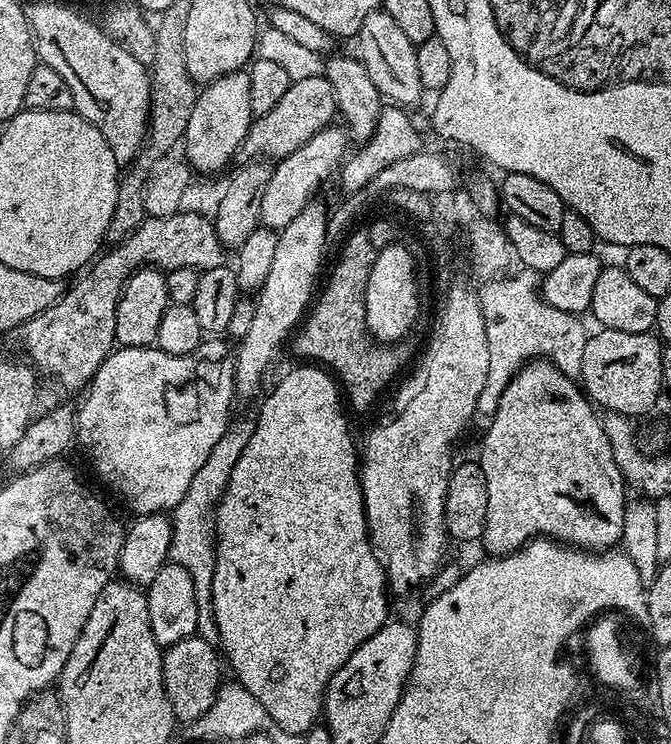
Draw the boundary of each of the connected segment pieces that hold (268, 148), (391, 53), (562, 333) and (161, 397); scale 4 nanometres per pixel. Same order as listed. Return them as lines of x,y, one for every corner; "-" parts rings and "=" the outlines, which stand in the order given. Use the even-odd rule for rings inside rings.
327,75
294,80
290,90
286,90
286,94
278,102
278,106
270,110
270,114
253,119
244,139
243,155
248,155
248,158
267,158
272,162
281,160
284,156
294,154
298,146
306,146
306,142
310,142
314,134
329,127
335,121
332,119
337,119
337,116
336,98
=
382,8
376,9
366,16
356,37
357,59
370,76
381,97
400,106
409,106
424,96
419,75
416,45
399,29
398,22
391,18
=
521,274
506,280
490,280
479,289
481,314
485,319
489,373
486,384
478,396
477,413
490,418
495,415
502,392
516,377
517,372
529,362
541,358
556,365
562,374
576,378
583,370
583,351
589,333
579,315
558,310
544,301
535,275
=
210,338
201,341
193,352
184,356
166,354
155,346
151,348
119,347
103,360
102,366
98,368
87,385
88,397
85,398
84,405
79,405
76,413
75,443
81,444
88,451
88,456
92,459
93,470
124,499
125,506
136,516
171,513
172,509
178,506
178,502
182,502
182,498
186,498
186,490
190,490
190,486
194,482
194,474
198,474
202,462
206,462
206,458
210,458
210,450
214,450
214,446
218,446
218,438
222,438
222,434
228,429
230,417
233,415
231,412
235,391
235,355
231,345
229,348
220,340
223,339

